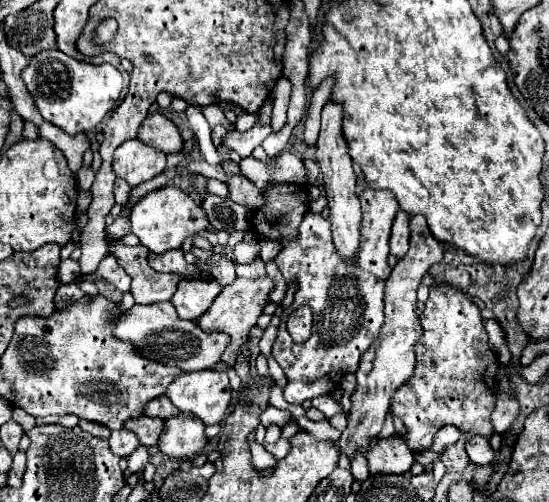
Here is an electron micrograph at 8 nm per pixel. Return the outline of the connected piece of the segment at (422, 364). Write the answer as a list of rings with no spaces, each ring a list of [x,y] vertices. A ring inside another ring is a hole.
[[[434,285],[430,289],[424,311],[420,313],[420,325],[422,337],[416,343],[416,369],[392,395],[392,411],[402,417],[406,427],[402,439],[414,453],[426,451],[440,427],[458,427],[462,431],[460,443],[448,445],[440,461],[446,465],[446,473],[462,473],[470,463],[464,449],[466,441],[474,435],[490,439],[494,433],[490,415],[496,407],[496,399],[502,395],[496,381],[500,363],[490,351],[480,309],[462,291],[450,285]]]

